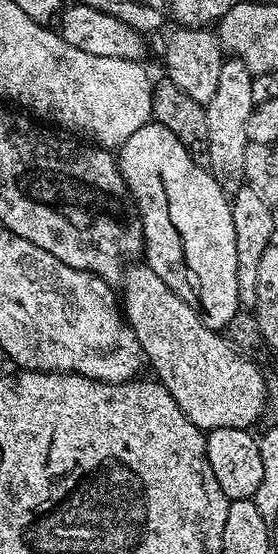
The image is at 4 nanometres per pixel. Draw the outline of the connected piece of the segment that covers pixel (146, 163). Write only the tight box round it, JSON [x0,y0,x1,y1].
[117,122,240,330]

